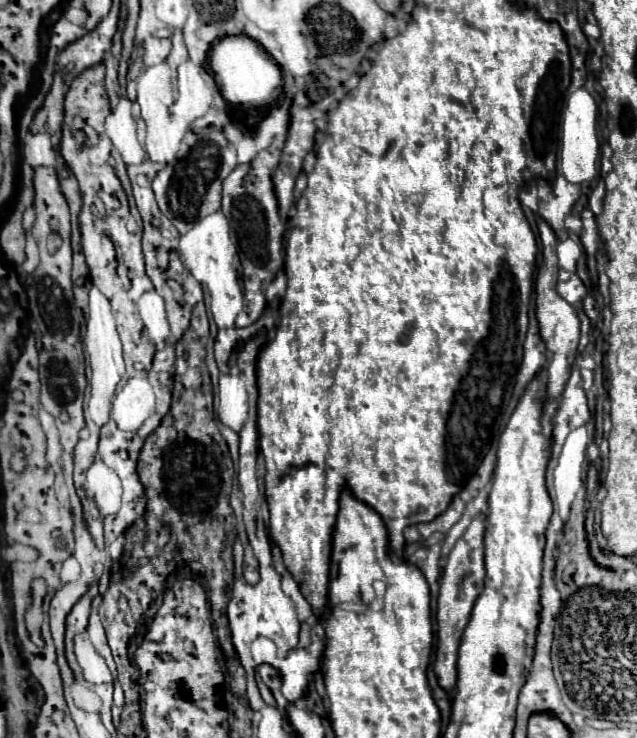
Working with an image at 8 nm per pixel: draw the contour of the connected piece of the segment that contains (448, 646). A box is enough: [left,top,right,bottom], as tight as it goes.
[435,513,485,691]

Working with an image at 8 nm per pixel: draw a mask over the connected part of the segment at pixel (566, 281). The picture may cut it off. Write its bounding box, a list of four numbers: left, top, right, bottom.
[557,271,587,303]

